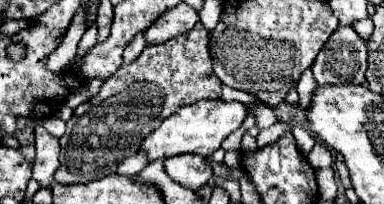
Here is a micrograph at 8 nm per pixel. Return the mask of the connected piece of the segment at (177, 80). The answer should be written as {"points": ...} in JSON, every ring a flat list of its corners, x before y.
{"points":[[198,21,196,23,196,27,192,29,192,31,188,31,186,35,176,35,176,37,172,37,172,39,168,39,166,43,160,43,160,45,150,45,150,47,144,47,144,51,138,55,138,59,136,61,132,61,132,63,128,63,128,65,122,65,118,71,116,71,116,75,112,75,112,79,108,79,108,83,104,83,102,85,102,89,100,89,100,93,96,95,96,97,92,97,92,101,90,103,82,103,82,105,78,105,76,109,74,109,74,115,72,115,72,119,66,123,66,133,60,137,60,145,62,145,62,151,60,151,60,167,58,167,58,171,54,173,54,179,58,181,58,183,62,183,62,185,72,185,72,183,90,183,90,181,96,181,96,179,102,179,102,177,106,177,106,175,112,175,112,173,116,173,116,169,118,169,118,165,126,159,126,157,132,157,138,149,140,149,140,143,164,121,164,119,168,119,178,107,184,107,184,105,192,105,192,103,196,103,196,101,200,101,200,99,218,99,220,97,220,93,222,93,222,81,216,77,216,73,212,71,212,57,210,57,210,31]]}

